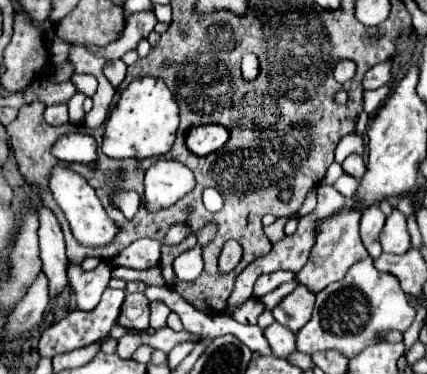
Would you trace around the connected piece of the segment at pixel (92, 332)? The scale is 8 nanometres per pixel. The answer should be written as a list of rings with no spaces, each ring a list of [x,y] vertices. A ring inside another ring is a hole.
[[[107,287],[102,294],[101,303],[97,305],[97,309],[93,309],[91,312],[81,311],[79,309],[70,311],[62,320],[53,323],[51,327],[47,327],[43,331],[41,341],[39,341],[39,355],[41,357],[55,357],[59,353],[69,353],[73,349],[91,345],[93,341],[105,337],[109,333],[109,329],[115,325],[119,313],[121,313],[123,299],[125,299],[125,291],[123,289]]]

